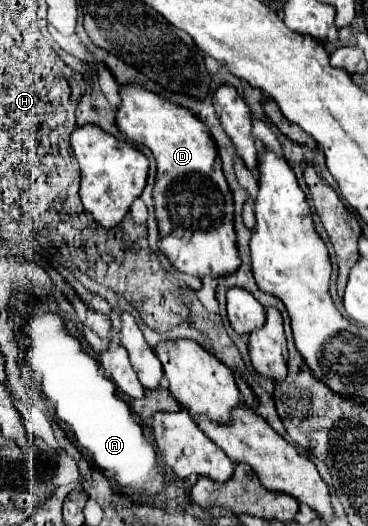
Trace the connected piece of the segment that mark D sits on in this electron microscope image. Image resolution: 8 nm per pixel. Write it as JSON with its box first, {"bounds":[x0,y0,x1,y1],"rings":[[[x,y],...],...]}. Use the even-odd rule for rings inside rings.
{"bounds":[118,85,240,277],"rings":[[[124,85],[122,91],[122,105],[118,109],[118,129],[134,143],[146,145],[154,159],[156,159],[156,183],[154,183],[154,211],[160,229],[160,251],[168,257],[170,265],[194,277],[214,277],[232,275],[240,267],[240,255],[236,247],[236,233],[234,233],[234,199],[232,191],[222,173],[222,161],[218,159],[216,145],[208,133],[208,127],[196,119],[188,109],[178,107],[156,93],[146,91],[140,85]]]}

